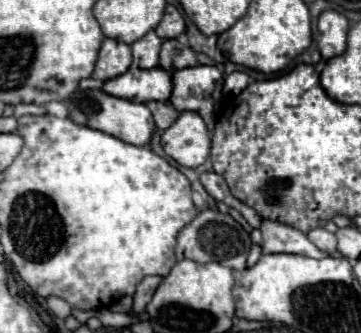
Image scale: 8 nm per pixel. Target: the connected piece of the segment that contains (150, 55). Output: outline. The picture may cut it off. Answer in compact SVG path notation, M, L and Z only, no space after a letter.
M148 31L140 41L132 45L132 55L134 55L134 65L140 69L152 69L158 67L158 53L160 53L162 39L154 33Z

